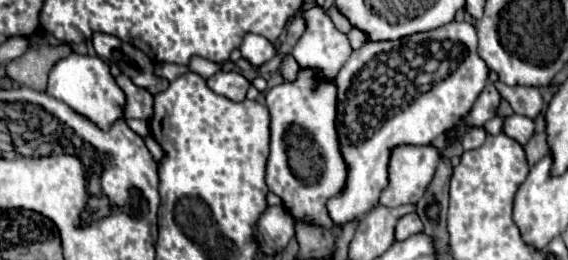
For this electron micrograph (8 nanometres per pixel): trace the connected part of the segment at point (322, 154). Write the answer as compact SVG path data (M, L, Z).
M299 72L297 80L295 82L283 82L275 88L271 88L267 94L265 94L265 100L267 100L267 108L271 112L271 154L269 154L269 160L267 160L267 174L265 174L265 180L267 180L267 186L273 194L277 194L283 202L285 202L285 208L297 218L297 216L305 216L305 220L317 220L317 224L325 226L325 228L333 228L331 220L329 220L329 214L325 212L325 200L329 200L329 196L335 196L339 190L341 190L341 184L345 184L345 162L341 160L341 152L337 152L337 132L335 132L335 110L337 110L337 88L335 84L325 84L325 88L321 88L321 92L313 92L313 88L309 88L309 76L305 76L305 72Z

